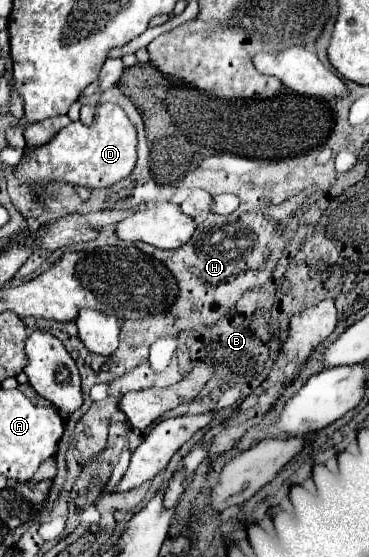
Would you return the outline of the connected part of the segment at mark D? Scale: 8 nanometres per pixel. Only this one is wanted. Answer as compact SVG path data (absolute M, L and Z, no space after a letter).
M98 104L94 122L90 126L82 122L70 122L62 128L46 146L36 150L26 150L26 156L16 166L16 176L20 182L26 184L46 184L48 180L66 182L72 186L88 186L88 188L106 188L116 184L118 180L126 178L136 164L136 130L128 120L126 112L116 104Z

